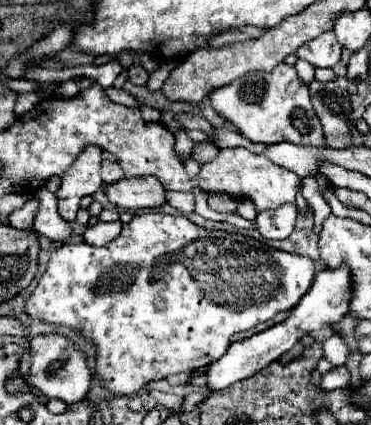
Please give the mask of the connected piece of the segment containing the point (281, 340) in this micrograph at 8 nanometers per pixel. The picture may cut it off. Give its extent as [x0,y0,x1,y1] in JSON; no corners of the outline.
[207,267,351,391]

